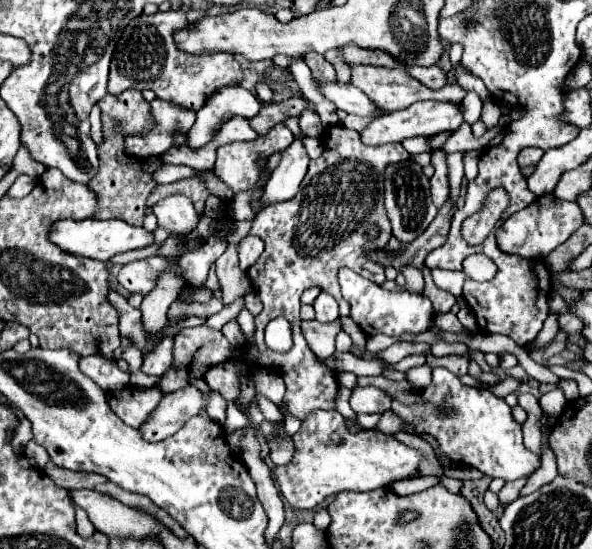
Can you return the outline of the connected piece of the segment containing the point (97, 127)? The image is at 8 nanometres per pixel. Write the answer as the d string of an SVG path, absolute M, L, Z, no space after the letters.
M97 105L91 111L91 133L93 133L93 141L99 145L103 141L103 131L101 131L101 119L99 119L99 107Z

